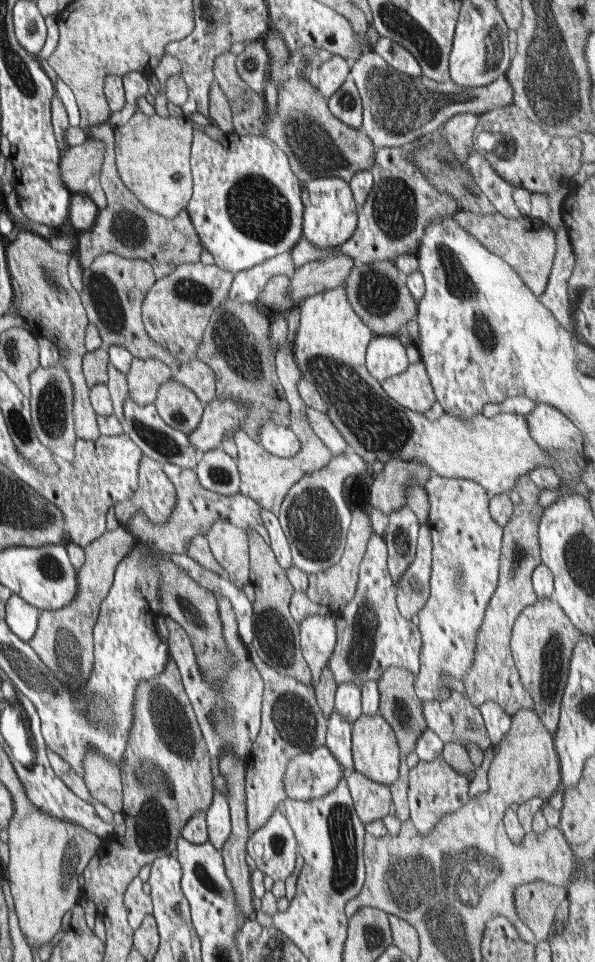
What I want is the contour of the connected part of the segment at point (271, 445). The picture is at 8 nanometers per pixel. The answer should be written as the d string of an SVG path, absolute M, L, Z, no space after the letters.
M265 422L259 430L260 446L264 448L264 453L290 459L301 449L300 439L290 426L276 424L275 422Z

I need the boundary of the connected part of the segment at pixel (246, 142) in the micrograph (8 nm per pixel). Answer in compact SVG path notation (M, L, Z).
M196 127L191 146L193 195L187 204L191 223L201 245L228 272L243 272L291 251L303 237L304 205L300 199L302 182L294 174L286 153L264 135L242 135L236 132L213 138L207 130Z

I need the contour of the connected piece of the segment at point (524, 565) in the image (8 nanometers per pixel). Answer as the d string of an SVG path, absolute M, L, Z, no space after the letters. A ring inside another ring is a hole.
M519 476L515 488L521 502L513 507L513 515L503 528L499 579L496 590L486 607L485 617L477 632L472 668L463 680L468 696L478 705L485 701L498 703L508 714L514 715L523 708L533 708L534 699L524 688L511 653L511 636L517 616L524 608L537 602L533 589L532 573L542 563L539 547L539 522L543 507L537 506L541 488L528 476Z

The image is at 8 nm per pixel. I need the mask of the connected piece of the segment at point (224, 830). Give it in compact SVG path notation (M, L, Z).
M213 793L212 805L206 811L208 842L221 851L231 834L231 815L227 796Z

